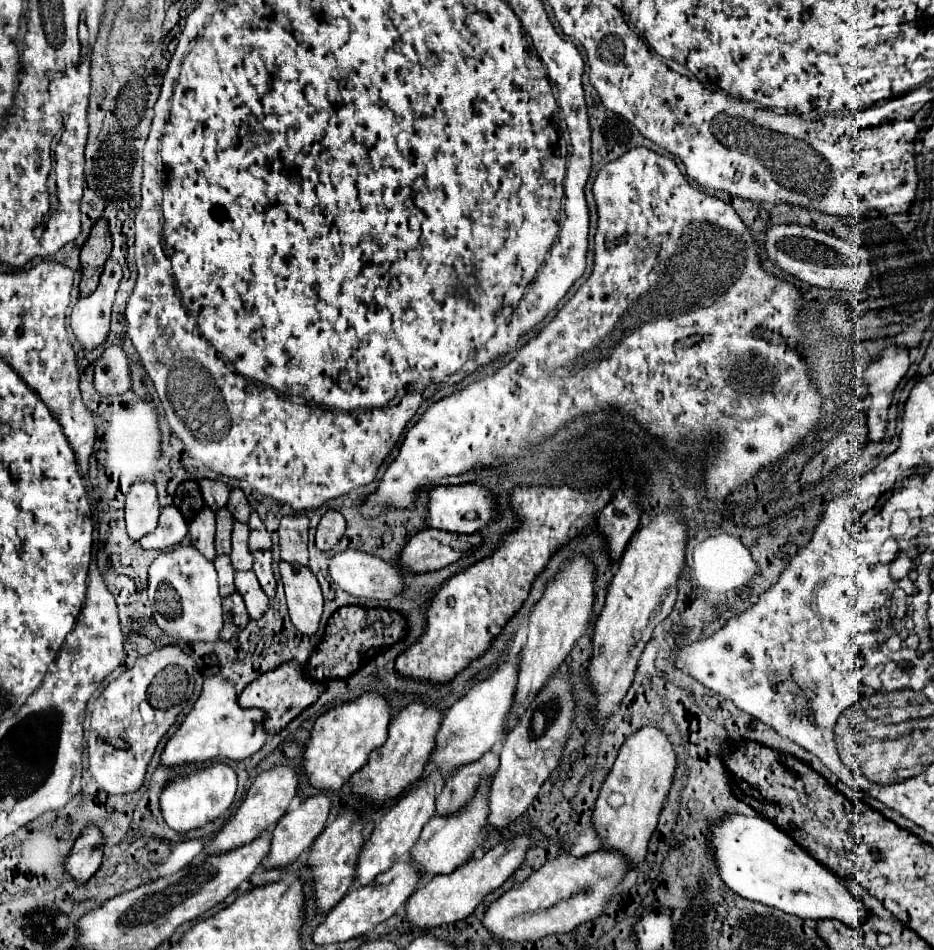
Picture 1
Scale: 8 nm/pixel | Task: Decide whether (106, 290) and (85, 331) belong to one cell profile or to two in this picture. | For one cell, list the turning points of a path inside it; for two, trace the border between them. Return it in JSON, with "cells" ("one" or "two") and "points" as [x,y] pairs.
{"cells":"one","points":[[94,309]]}

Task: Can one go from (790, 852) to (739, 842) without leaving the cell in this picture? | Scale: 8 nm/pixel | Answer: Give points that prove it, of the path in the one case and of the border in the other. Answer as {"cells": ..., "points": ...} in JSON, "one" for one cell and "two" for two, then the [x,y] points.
{"cells":"one","points":[[765,855]]}

